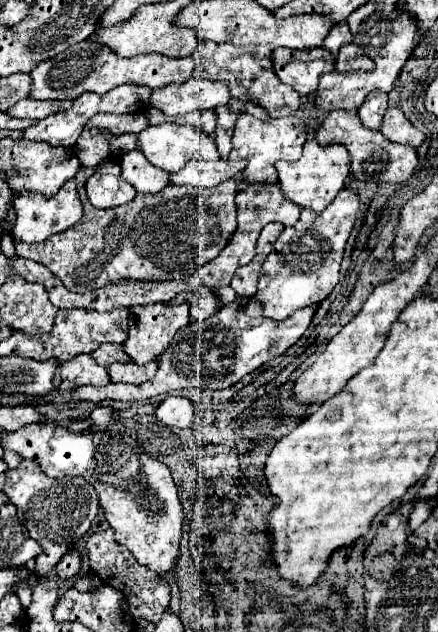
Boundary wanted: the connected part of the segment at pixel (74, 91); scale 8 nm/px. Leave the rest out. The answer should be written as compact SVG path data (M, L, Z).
M80 42L50 60L38 62L38 66L30 72L32 86L28 98L34 100L76 100L84 92L106 94L120 84L136 84L148 86L152 90L162 88L166 84L182 84L192 78L194 62L192 58L164 58L160 54L142 54L136 58L120 58L112 54L108 46L100 46L98 42Z

